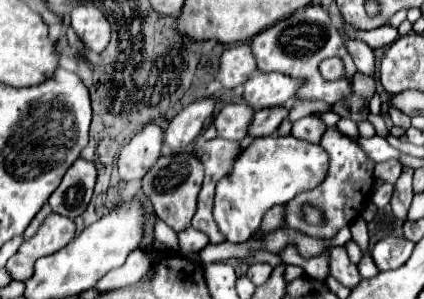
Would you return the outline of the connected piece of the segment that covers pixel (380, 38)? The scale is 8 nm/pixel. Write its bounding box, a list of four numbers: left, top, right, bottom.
[341,19,398,49]

